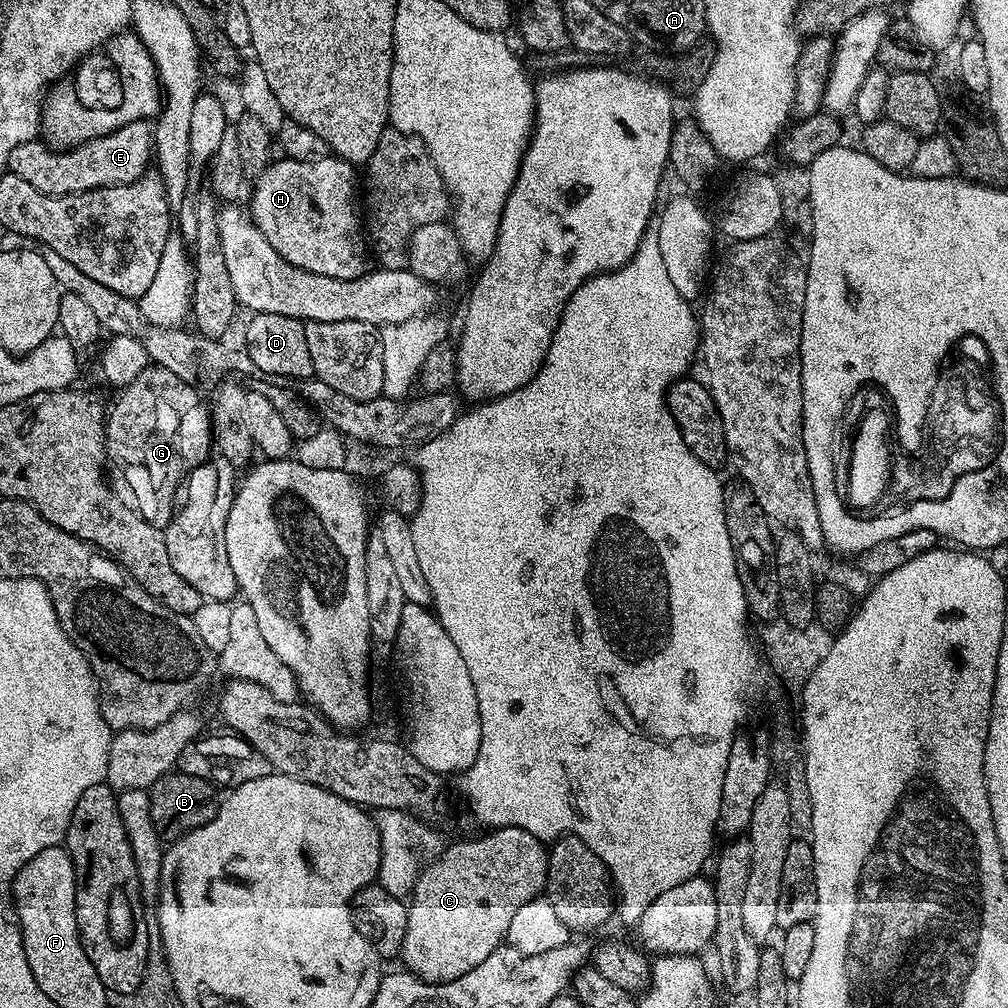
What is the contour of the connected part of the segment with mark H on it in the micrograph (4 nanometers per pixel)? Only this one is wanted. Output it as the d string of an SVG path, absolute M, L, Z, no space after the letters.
M329 154L326 158L322 158L318 162L298 162L297 160L289 160L287 158L277 159L269 164L267 170L262 175L255 177L253 186L250 188L250 196L252 192L252 208L250 207L250 215L252 221L258 226L258 230L262 232L266 238L266 242L270 242L270 246L274 246L274 250L278 250L278 254L286 262L293 264L295 268L301 268L307 272L314 274L322 274L326 278L338 278L339 280L357 280L360 276L365 275L369 271L370 265L370 248L366 243L366 228L362 223L362 208L358 203L358 172L353 165L347 160L341 160L335 154Z

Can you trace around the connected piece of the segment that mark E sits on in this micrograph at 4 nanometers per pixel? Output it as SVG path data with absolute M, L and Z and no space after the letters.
M139 120L122 126L102 138L94 138L77 148L53 150L39 139L14 146L10 150L8 171L18 174L22 182L30 182L34 190L51 196L73 196L99 188L134 182L149 171L154 156L154 128L149 121Z

